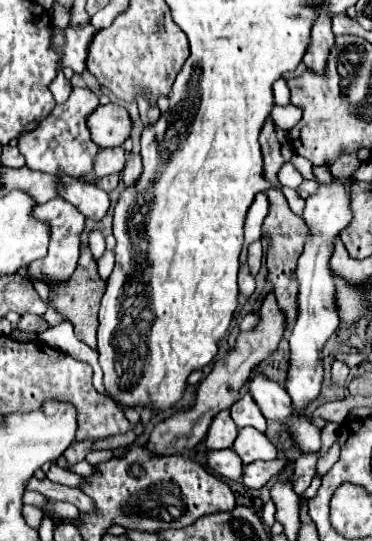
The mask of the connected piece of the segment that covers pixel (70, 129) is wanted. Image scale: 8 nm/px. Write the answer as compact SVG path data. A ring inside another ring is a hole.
M74 87L70 99L62 105L56 105L52 113L36 127L36 131L20 137L18 149L26 157L26 167L46 173L70 173L70 175L92 173L92 163L100 147L90 139L86 117L96 107L98 107L98 97L90 89Z

